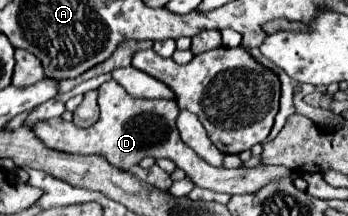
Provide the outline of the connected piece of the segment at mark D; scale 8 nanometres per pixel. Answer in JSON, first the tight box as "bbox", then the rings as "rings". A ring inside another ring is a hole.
{"bbox":[32,80,294,196],"rings":[[[114,80],[104,82],[98,88],[98,106],[100,106],[100,118],[90,128],[78,128],[72,122],[64,122],[62,118],[52,118],[46,122],[38,122],[32,132],[54,150],[62,150],[68,154],[102,154],[108,158],[110,164],[128,170],[136,164],[140,164],[142,158],[170,158],[176,162],[178,168],[182,168],[188,178],[194,180],[196,186],[226,192],[230,196],[234,194],[254,194],[262,190],[262,186],[270,184],[272,180],[290,176],[294,172],[286,170],[284,166],[258,166],[258,168],[214,168],[206,164],[190,146],[186,146],[178,134],[176,128],[176,116],[178,116],[178,104],[172,100],[138,100],[124,92],[122,86],[118,86]]]}

